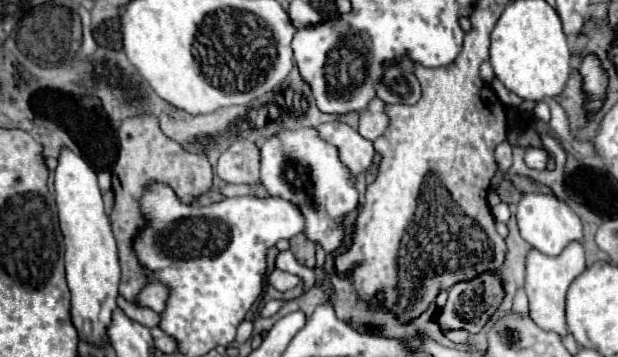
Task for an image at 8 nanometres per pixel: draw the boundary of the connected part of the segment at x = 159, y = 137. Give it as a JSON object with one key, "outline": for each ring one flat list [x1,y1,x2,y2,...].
{"outline":[[134,116,126,118,120,128,120,154,116,160,116,166,112,170,112,190,116,196,114,210,110,214,110,226,118,244,118,260,122,268,120,276,120,294,122,284,130,284,132,292,124,292,126,300,134,300,134,294,148,284,148,278,140,274,140,264,136,258,132,258,132,234,140,230,140,222,144,222,144,216,140,214,140,208,136,206,136,198,144,192,144,186,156,178,156,182,168,182,184,202,194,202,200,194,210,190,212,186,212,166,204,154,190,154,186,152,176,140,168,138,160,130,160,122,156,116]]}

